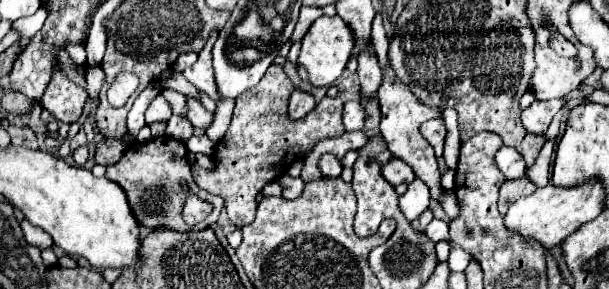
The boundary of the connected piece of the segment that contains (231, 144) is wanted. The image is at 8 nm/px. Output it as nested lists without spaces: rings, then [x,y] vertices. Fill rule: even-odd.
[[[272,63],[262,81],[236,99],[232,123],[226,135],[216,143],[212,155],[214,169],[196,169],[194,181],[212,195],[224,199],[224,207],[230,223],[238,229],[252,223],[256,215],[256,195],[266,183],[280,179],[282,173],[296,161],[296,157],[306,157],[318,141],[328,137],[338,137],[344,133],[342,125],[342,99],[324,97],[304,119],[290,119],[288,99],[294,91],[290,77],[284,73],[282,65]],[[238,167],[238,169],[236,169]],[[272,173],[272,175],[270,175]]]

